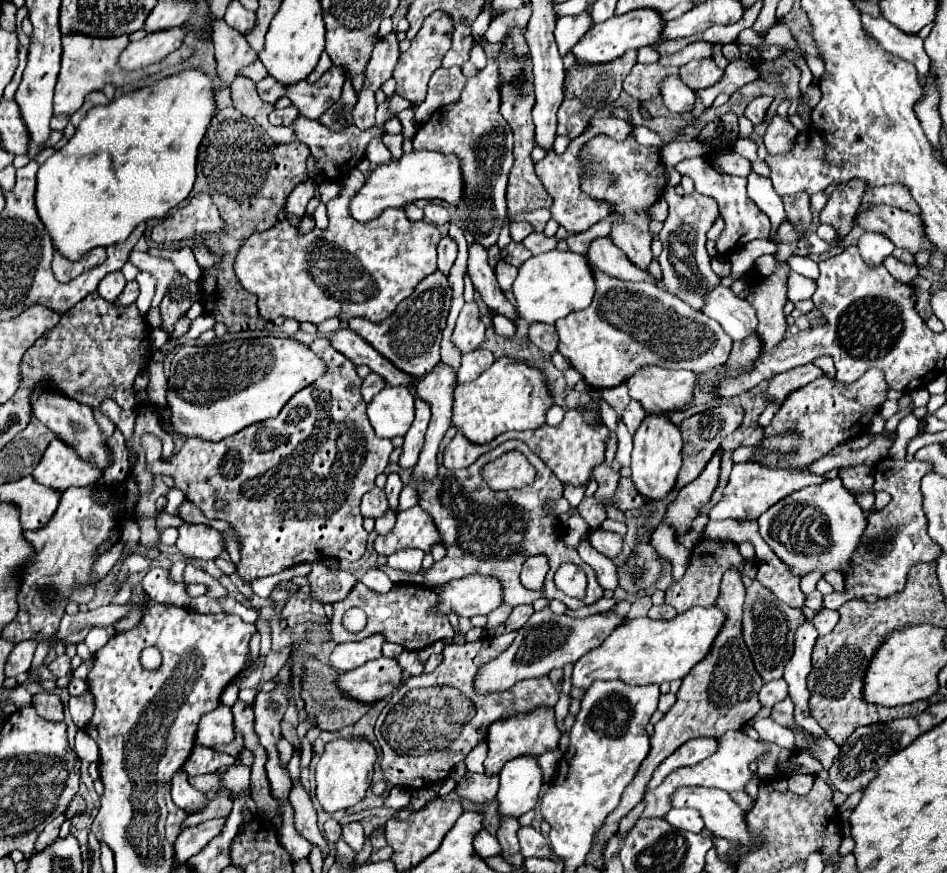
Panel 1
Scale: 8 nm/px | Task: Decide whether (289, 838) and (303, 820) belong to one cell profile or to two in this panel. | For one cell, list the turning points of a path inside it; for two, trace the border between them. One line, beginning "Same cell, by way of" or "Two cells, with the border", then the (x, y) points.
Two cells, with the border (289, 802), (292, 804), (294, 810), (294, 827), (298, 830), (298, 833), (306, 841), (309, 841), (311, 843), (312, 846)

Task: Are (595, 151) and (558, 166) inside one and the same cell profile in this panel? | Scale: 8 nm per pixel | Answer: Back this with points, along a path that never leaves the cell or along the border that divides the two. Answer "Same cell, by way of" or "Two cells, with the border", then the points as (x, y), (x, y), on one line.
Two cells, with the border (585, 159), (582, 155), (583, 148), (596, 135), (606, 134), (612, 139), (625, 141), (629, 137), (629, 132), (632, 131)

